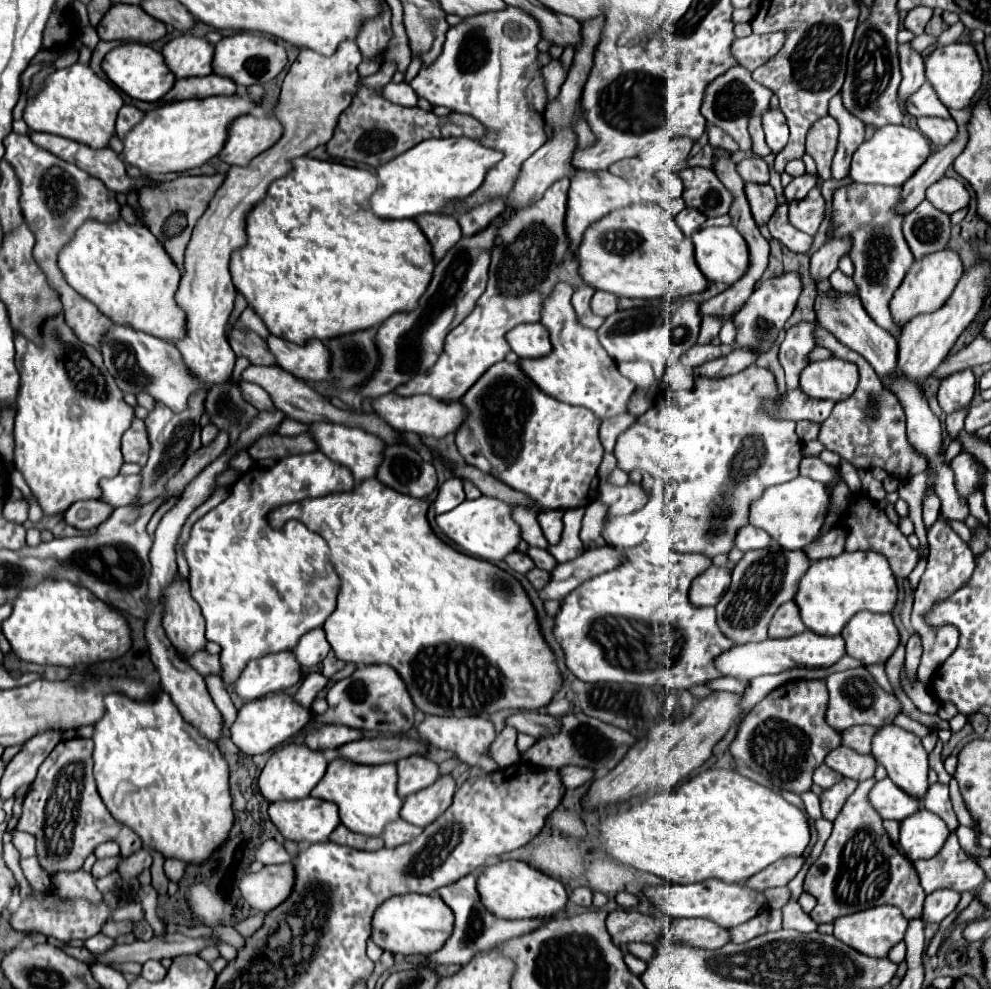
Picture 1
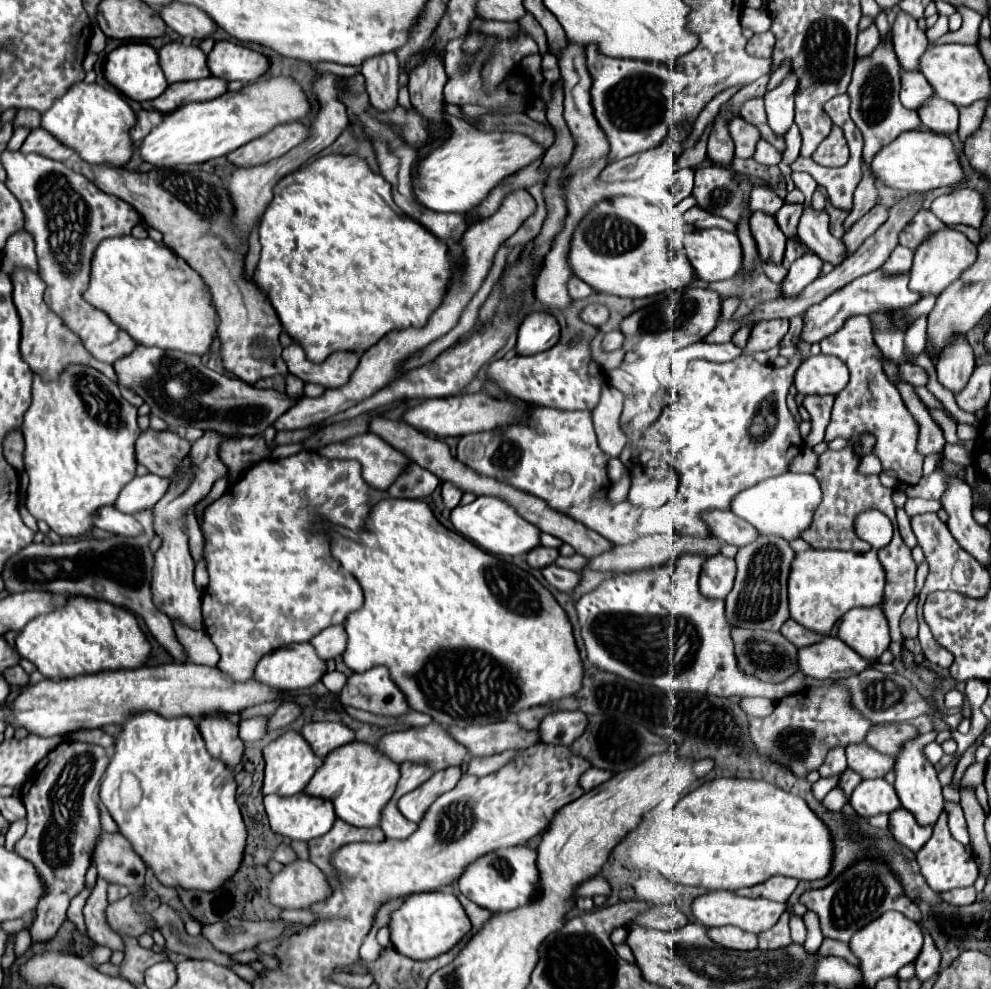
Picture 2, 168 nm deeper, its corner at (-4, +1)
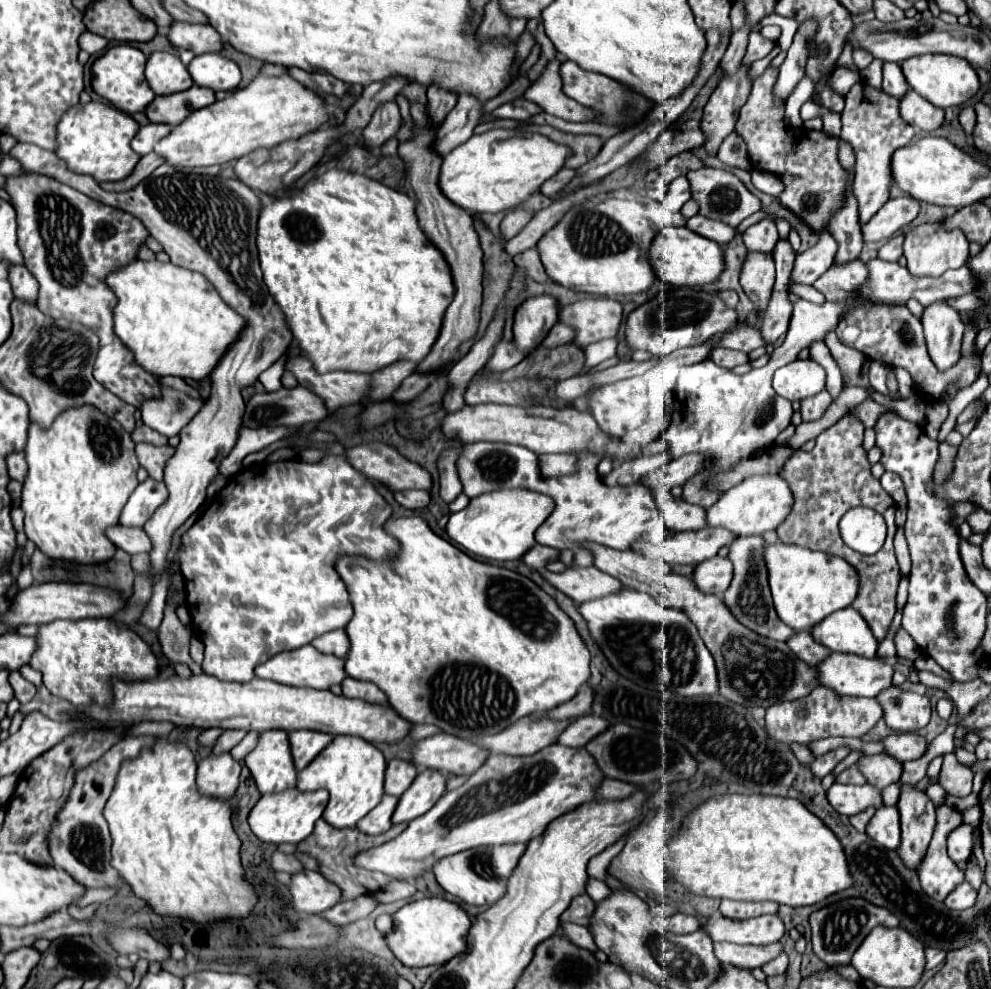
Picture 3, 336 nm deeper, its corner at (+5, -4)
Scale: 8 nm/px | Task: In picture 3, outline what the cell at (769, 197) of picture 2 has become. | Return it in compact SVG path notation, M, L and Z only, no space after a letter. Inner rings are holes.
M763 219L755 225L751 225L743 233L743 243L747 251L757 251L757 253L773 253L773 245L777 245L777 227L773 221Z

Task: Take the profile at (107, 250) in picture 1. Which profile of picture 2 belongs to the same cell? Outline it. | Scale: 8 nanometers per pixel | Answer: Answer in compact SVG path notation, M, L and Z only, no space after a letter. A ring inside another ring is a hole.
M128 234L106 238L98 244L92 256L90 284L84 292L84 300L106 312L110 320L118 324L124 332L128 332L136 342L202 356L210 348L210 342L216 334L216 308L210 304L212 296L206 290L208 288L204 288L202 276L196 270L192 270L164 242L156 244L152 238L138 240L132 234Z

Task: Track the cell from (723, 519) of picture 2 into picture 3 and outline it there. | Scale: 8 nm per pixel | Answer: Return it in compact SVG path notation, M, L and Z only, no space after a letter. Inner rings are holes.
M657 487L655 489L655 501L659 505L661 517L673 531L695 531L701 527L707 527L705 521L705 509L699 505L689 505L687 501L673 497L669 489Z

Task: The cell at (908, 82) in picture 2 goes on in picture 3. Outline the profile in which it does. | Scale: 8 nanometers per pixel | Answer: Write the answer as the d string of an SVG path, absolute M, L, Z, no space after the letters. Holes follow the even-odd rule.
M883 63L883 91L891 97L903 97L907 93L909 85L903 77L903 71L897 63Z

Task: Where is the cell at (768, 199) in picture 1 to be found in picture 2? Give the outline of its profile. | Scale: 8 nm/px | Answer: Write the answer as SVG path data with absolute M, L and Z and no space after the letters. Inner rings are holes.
M756 210L750 218L750 230L752 236L758 244L758 254L762 260L774 260L774 262L782 262L784 256L784 246L786 246L786 236L784 232L778 228L778 224L774 224L774 216Z

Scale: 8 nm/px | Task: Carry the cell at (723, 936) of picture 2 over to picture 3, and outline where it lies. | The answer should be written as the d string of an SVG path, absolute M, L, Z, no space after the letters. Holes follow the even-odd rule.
M715 943L715 957L721 963L729 963L743 969L763 967L783 953L781 943L755 947L755 945L733 945L733 943Z

